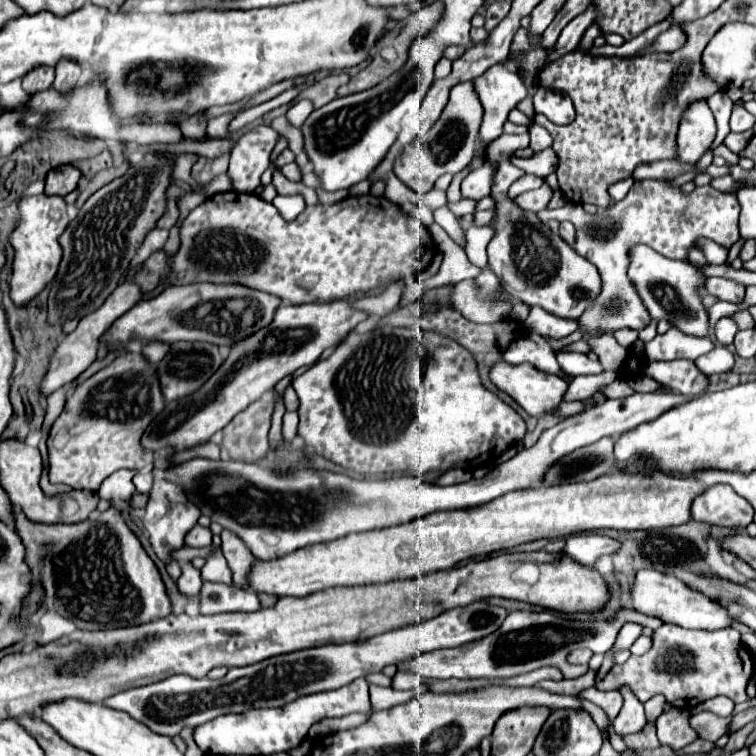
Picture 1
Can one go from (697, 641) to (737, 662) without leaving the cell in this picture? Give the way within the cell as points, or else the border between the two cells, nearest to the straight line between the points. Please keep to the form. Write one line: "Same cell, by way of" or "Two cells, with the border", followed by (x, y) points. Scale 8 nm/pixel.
Same cell, by way of (723, 640)

